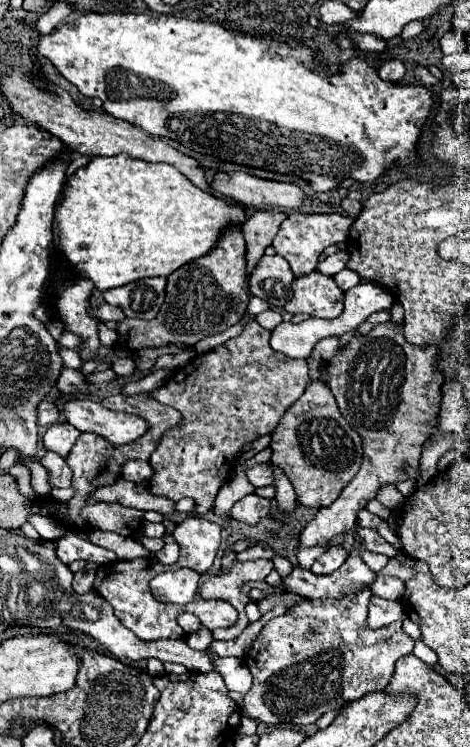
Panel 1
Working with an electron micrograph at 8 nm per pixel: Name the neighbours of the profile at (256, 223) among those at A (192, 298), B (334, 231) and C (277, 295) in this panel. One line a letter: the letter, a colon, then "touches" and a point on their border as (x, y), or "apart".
A: touches (245, 250)
B: touches (278, 228)
C: touches (256, 263)

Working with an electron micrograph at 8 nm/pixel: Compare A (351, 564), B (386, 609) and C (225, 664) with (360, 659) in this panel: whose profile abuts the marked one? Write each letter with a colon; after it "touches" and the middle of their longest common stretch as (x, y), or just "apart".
A: touches (338, 598)
B: touches (379, 626)
C: touches (250, 674)

